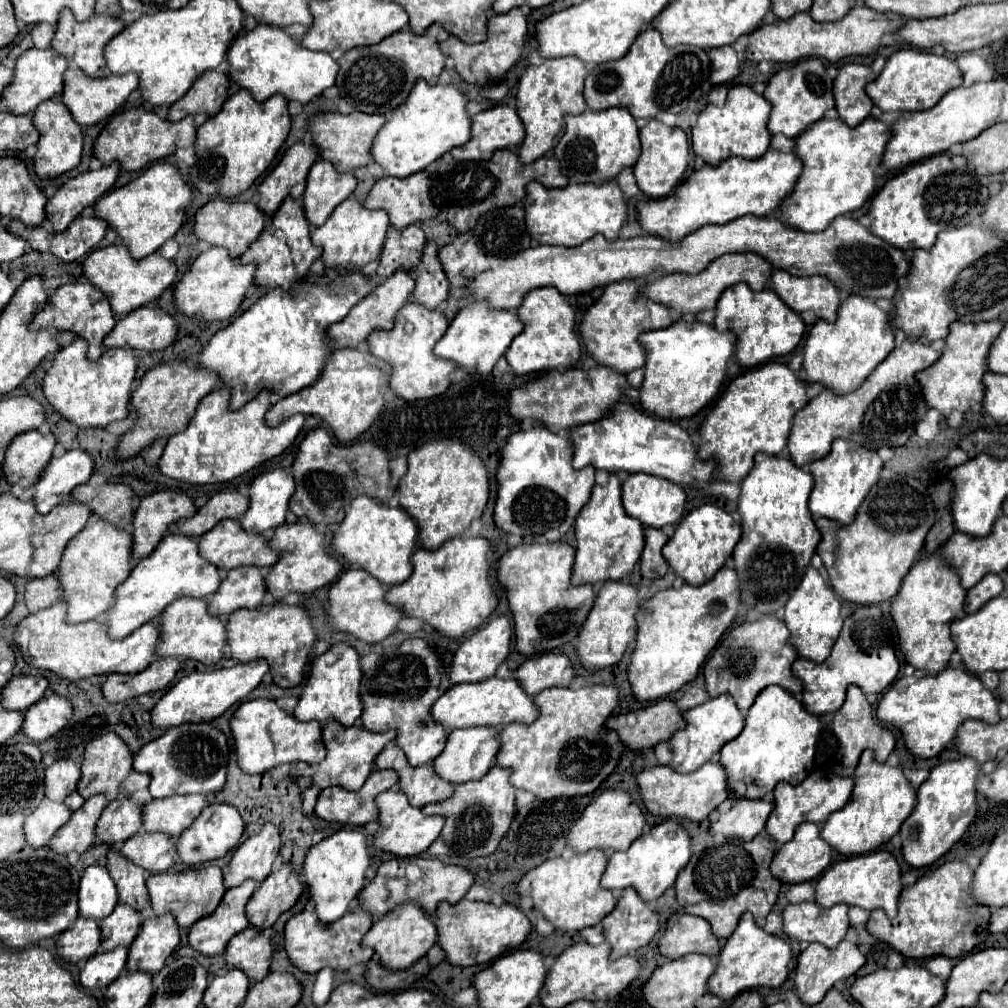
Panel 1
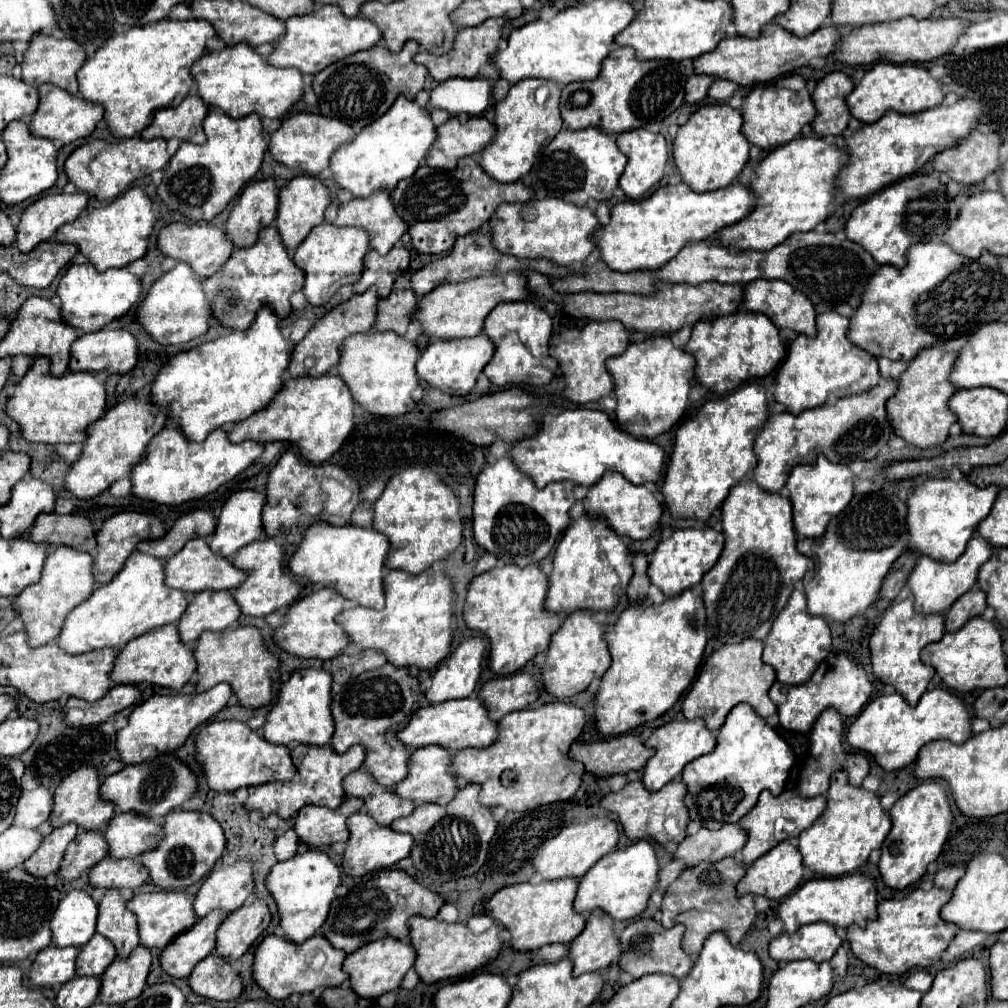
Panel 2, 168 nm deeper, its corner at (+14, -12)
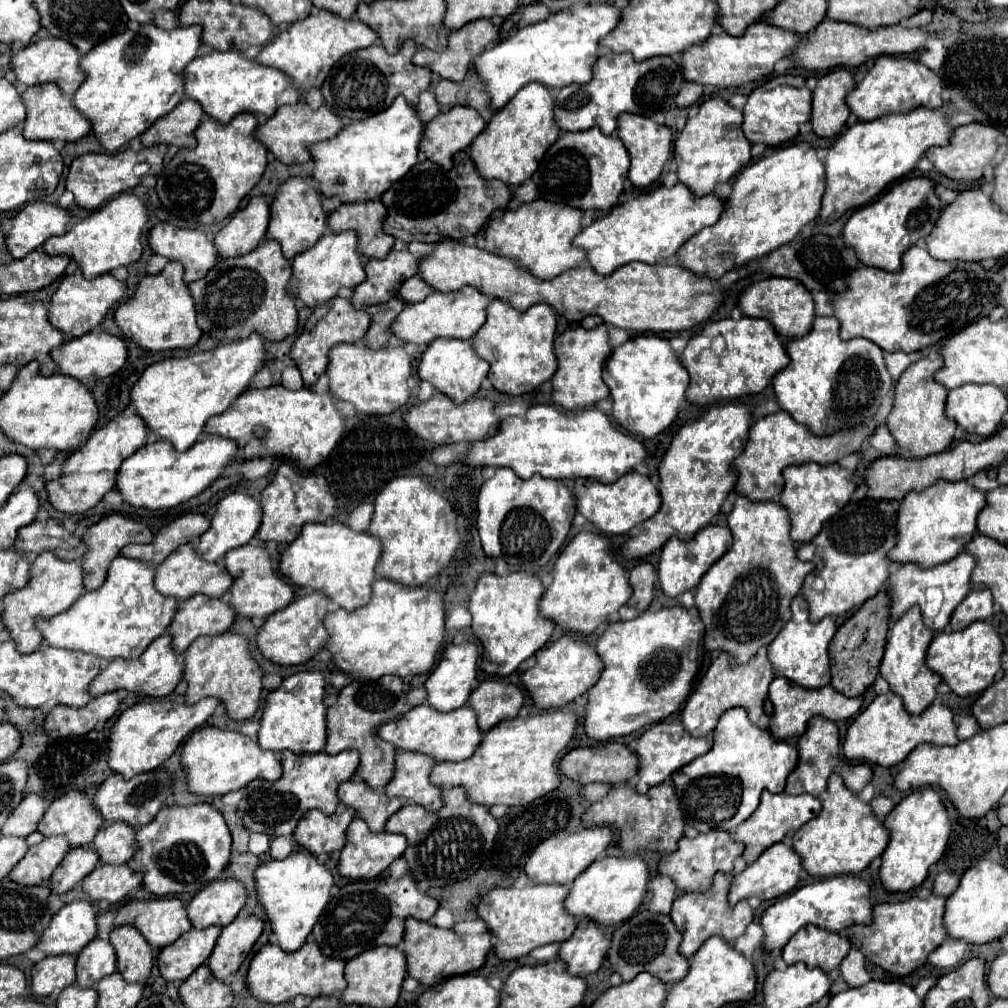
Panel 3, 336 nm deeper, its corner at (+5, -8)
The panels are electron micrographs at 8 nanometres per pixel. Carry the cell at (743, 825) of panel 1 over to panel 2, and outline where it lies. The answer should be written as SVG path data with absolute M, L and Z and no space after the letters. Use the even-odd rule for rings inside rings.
M725 825L717 831L701 829L695 835L687 835L679 847L675 857L683 859L689 865L697 865L699 861L717 861L723 857L733 857L741 851L747 841L747 831L739 825Z

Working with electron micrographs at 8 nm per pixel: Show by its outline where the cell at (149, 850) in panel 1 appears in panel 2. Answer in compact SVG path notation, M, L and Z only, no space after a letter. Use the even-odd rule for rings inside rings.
M105 857L89 873L89 883L105 889L107 887L139 889L147 881L149 881L149 871L135 857L125 857L125 859Z

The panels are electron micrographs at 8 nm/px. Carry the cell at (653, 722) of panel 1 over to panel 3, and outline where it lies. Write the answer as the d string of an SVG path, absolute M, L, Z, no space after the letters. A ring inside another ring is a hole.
M608 741L608 743L596 745L596 747L572 749L570 753L566 753L560 759L558 767L568 779L576 781L578 785L588 785L588 783L616 785L616 783L626 783L628 779L632 779L638 773L638 757L626 745L620 745L616 741Z

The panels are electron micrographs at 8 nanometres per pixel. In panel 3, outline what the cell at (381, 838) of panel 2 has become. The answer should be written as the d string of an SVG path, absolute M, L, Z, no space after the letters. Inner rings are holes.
M354 817L348 831L346 831L346 845L340 851L340 861L338 861L338 873L346 879L374 879L378 877L384 869L388 869L388 865L402 857L406 849L406 837L398 835L398 833L372 833L368 829L368 825L360 819Z

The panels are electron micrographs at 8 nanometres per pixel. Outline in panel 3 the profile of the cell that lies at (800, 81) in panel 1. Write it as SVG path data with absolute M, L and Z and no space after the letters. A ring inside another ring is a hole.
M782 75L766 81L748 95L748 101L744 105L742 129L750 143L784 145L798 135L802 123L810 121L810 111L812 111L812 91L804 85L804 79L794 75Z

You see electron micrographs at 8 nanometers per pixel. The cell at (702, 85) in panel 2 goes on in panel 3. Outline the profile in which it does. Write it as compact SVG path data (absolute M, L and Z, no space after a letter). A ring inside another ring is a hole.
M686 83L686 87L682 87L682 91L678 93L678 107L684 109L684 107L692 105L694 101L698 101L700 95L702 95L702 85Z

